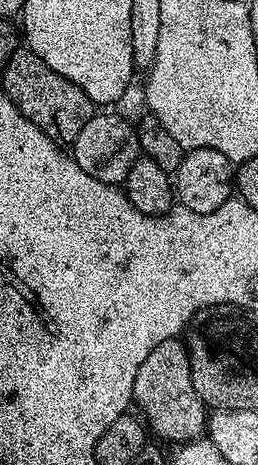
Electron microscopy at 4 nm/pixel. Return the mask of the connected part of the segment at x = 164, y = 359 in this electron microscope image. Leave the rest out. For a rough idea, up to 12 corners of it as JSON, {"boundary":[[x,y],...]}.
{"boundary":[[181,339],[136,370],[133,403],[159,441],[203,439],[208,409]]}

